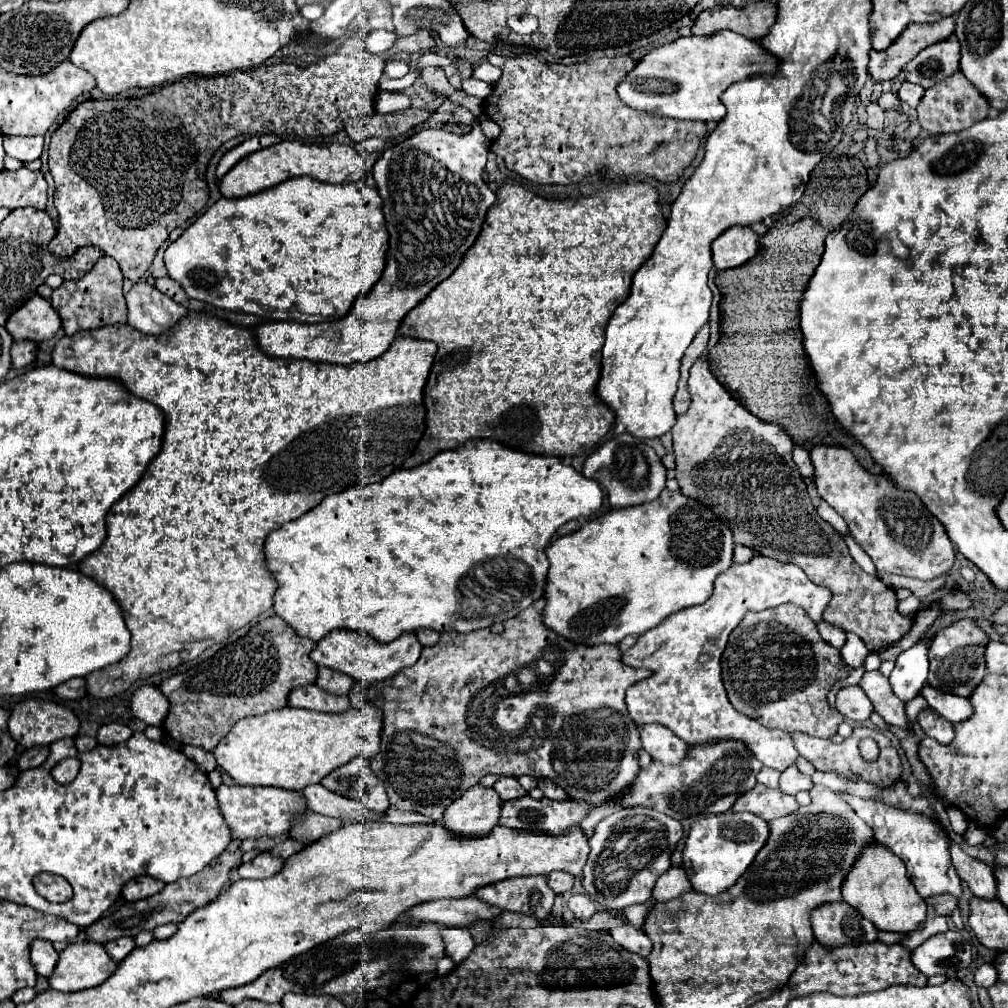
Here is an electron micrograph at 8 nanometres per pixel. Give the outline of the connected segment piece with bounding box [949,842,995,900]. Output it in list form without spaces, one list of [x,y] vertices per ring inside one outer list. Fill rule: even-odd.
[[[951,842],[949,852],[951,852],[951,862],[953,862],[959,878],[971,888],[971,892],[979,898],[993,900],[995,898],[993,870],[987,864],[983,864],[983,862],[971,858],[969,854],[965,854],[961,850],[961,846],[955,844],[955,842]]]

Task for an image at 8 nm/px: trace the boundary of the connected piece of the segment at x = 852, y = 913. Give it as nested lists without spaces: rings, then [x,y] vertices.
[[[847,902],[819,906],[811,914],[811,926],[817,942],[825,950],[877,940],[875,926],[861,918],[861,914],[857,914],[857,910],[853,910]]]

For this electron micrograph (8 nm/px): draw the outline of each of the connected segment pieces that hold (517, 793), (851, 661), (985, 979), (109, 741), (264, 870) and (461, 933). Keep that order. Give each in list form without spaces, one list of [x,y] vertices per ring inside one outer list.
[[[501,778],[495,786],[493,786],[503,800],[515,800],[515,798],[523,798],[527,796],[527,792],[521,788],[521,784],[517,782],[517,778]]]
[[[847,632],[847,644],[841,648],[841,660],[845,662],[845,666],[853,666],[853,668],[863,666],[867,654],[869,654],[869,650],[865,648],[863,640],[857,638],[855,634]]]
[[[983,964],[983,966],[977,968],[973,980],[975,980],[975,986],[989,988],[997,982],[997,970],[993,970],[993,964]]]
[[[113,722],[113,724],[105,724],[105,726],[99,728],[97,740],[99,740],[99,744],[103,744],[103,746],[115,746],[115,744],[127,742],[131,734],[133,734],[133,732],[131,732],[127,726]]]
[[[261,852],[253,862],[247,862],[247,864],[239,866],[239,876],[259,880],[259,878],[269,878],[269,876],[277,874],[281,868],[283,868],[281,858],[275,858],[267,852]]]
[[[443,928],[441,938],[445,944],[445,956],[455,964],[461,964],[475,946],[467,928]]]

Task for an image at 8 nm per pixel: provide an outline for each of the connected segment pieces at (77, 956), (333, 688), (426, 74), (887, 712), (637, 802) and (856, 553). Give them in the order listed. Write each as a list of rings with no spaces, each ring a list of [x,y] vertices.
[[[71,942],[59,952],[57,966],[47,978],[49,986],[59,992],[79,992],[103,984],[117,968],[105,948],[97,942]]]
[[[325,666],[319,668],[319,676],[317,676],[317,686],[331,692],[331,694],[347,694],[353,688],[353,678],[349,678],[347,674],[341,674],[337,670],[329,670]]]
[[[423,68],[421,78],[425,82],[427,88],[431,88],[433,92],[445,92],[445,98],[453,98],[457,96],[457,90],[451,86],[451,82],[447,80],[443,68]]]
[[[865,672],[861,682],[859,682],[861,690],[867,694],[867,698],[873,702],[875,712],[871,714],[871,722],[879,728],[883,728],[883,724],[895,724],[899,728],[905,728],[905,704],[901,704],[901,700],[897,700],[897,696],[893,694],[889,680],[879,672]]]
[[[717,740],[703,746],[689,746],[687,756],[679,764],[653,760],[647,768],[641,768],[629,790],[617,794],[615,800],[623,808],[647,806],[675,820],[721,814],[727,812],[741,794],[749,792],[757,784],[761,768],[761,762],[739,740]]]
[[[850,532],[845,536],[845,542],[849,548],[849,553],[852,558],[862,567],[863,571],[870,575],[876,575],[877,571],[871,558],[867,553],[857,544]]]

